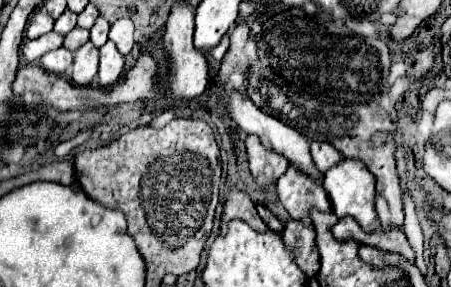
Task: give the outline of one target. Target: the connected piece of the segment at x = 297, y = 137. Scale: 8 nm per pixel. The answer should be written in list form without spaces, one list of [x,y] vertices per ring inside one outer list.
[[[237,92],[231,94],[231,102],[229,102],[229,108],[227,108],[227,110],[229,110],[233,122],[235,122],[241,130],[245,130],[247,134],[257,134],[259,140],[261,140],[261,144],[263,144],[265,148],[275,150],[277,154],[285,156],[293,168],[301,170],[301,172],[307,174],[311,180],[323,182],[323,174],[321,174],[319,170],[315,170],[315,164],[313,164],[313,160],[311,160],[311,154],[309,154],[309,140],[303,138],[297,130],[293,130],[291,126],[279,122],[279,120],[273,118],[271,114],[261,112],[251,100],[247,100],[245,96],[241,96],[241,94],[237,94]]]

